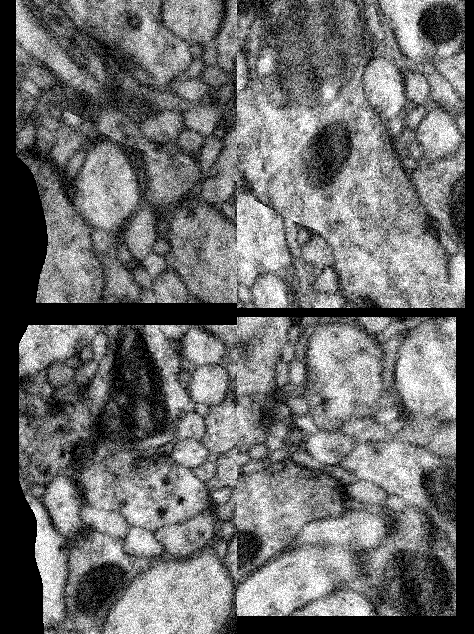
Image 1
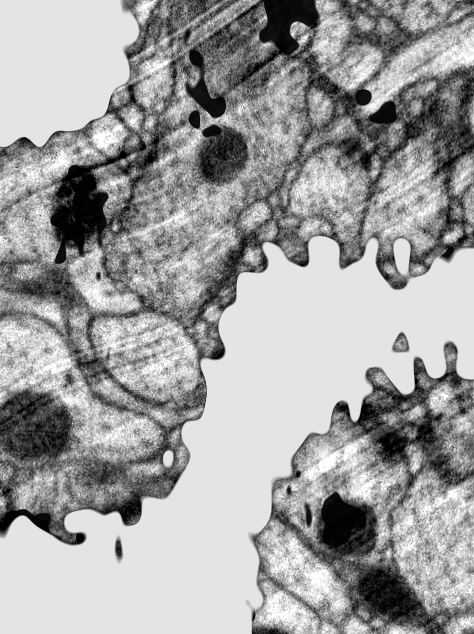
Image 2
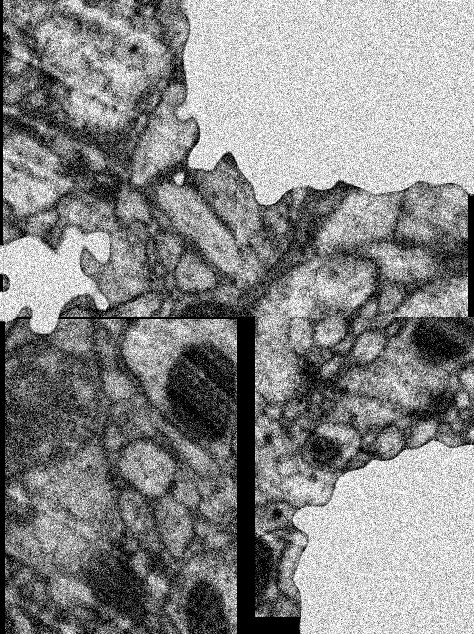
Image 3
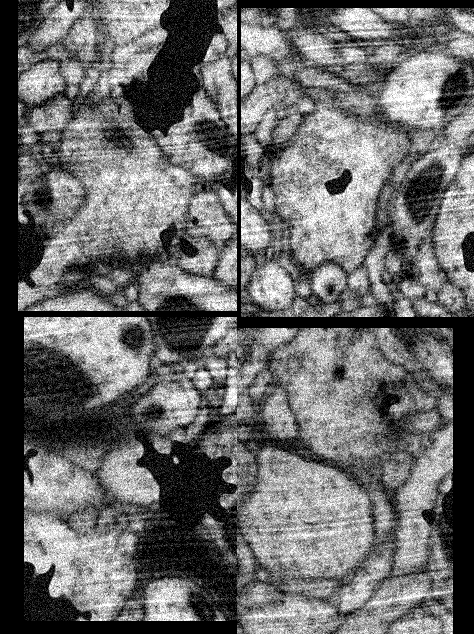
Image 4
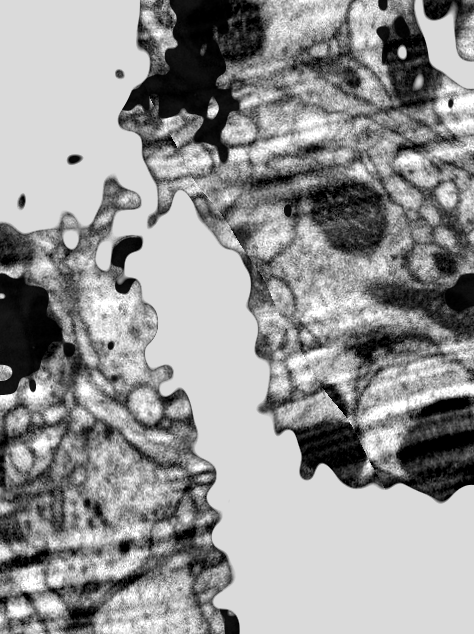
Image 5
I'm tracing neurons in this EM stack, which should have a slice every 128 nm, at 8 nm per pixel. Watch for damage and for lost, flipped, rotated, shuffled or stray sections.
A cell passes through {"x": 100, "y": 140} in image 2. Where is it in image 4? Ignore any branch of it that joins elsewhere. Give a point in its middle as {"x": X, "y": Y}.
{"x": 58, "y": 114}

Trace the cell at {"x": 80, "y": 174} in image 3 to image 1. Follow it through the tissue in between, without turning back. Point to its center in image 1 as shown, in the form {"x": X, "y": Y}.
{"x": 106, "y": 192}

